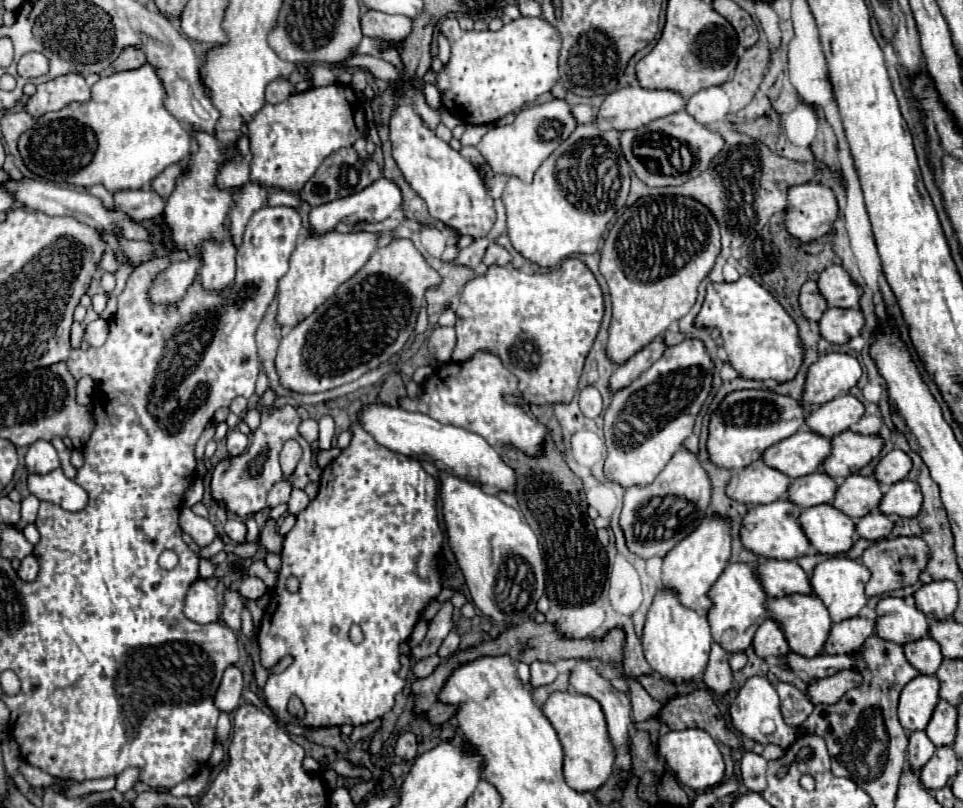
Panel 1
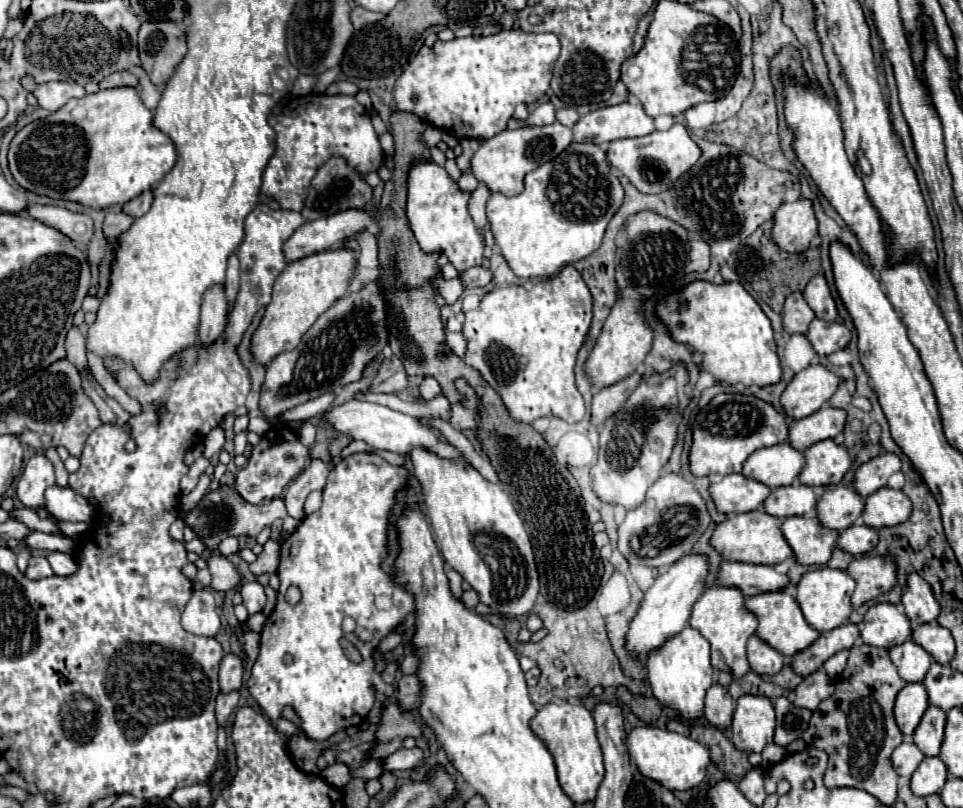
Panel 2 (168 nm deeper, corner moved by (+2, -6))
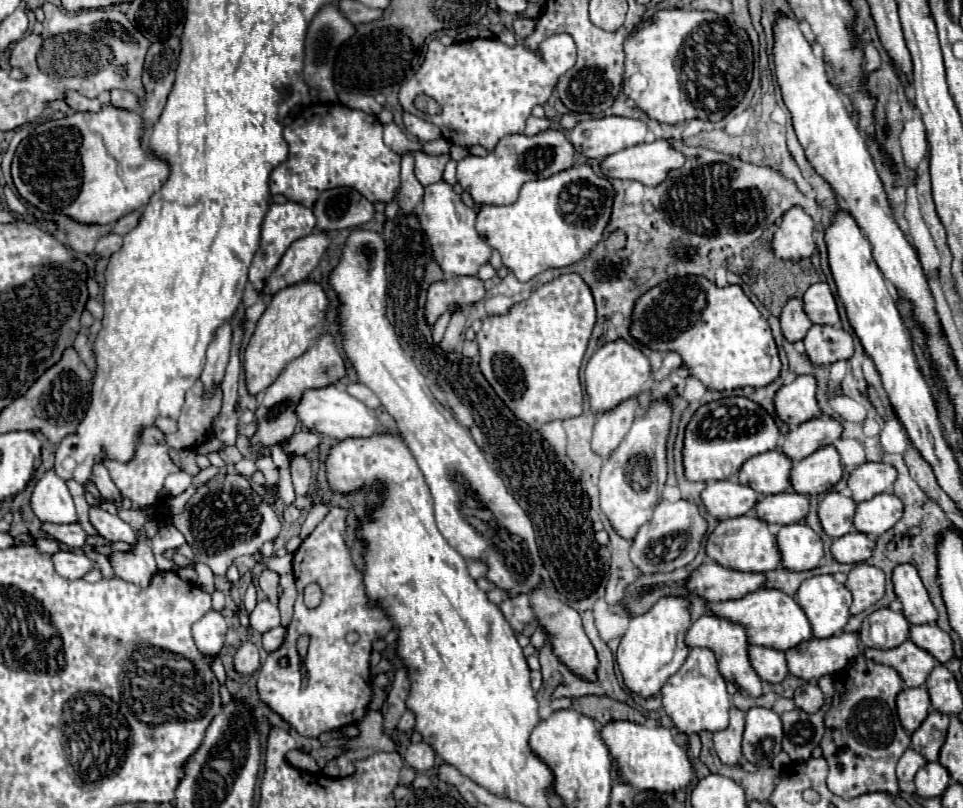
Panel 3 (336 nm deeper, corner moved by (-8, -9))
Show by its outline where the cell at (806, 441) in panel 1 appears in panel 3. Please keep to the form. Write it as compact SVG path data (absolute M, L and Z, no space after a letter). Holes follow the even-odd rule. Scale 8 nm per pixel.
M778 449L750 457L738 471L738 481L750 485L760 495L774 495L790 491L790 469L792 461Z

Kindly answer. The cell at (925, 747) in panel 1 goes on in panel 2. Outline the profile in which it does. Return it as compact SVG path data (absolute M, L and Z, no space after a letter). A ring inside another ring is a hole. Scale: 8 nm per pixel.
M904 740L894 752L892 752L892 766L900 776L912 776L916 766L920 766L920 762L926 756L922 754L922 750L912 742L912 740Z

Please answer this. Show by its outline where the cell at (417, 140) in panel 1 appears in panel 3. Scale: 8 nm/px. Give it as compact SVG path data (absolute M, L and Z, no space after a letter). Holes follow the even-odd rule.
M438 181L426 187L420 211L422 213L418 213L418 221L432 245L434 259L438 261L444 275L478 275L478 269L490 261L492 251L490 245L486 245L486 241L474 229L474 209L466 207L448 183Z

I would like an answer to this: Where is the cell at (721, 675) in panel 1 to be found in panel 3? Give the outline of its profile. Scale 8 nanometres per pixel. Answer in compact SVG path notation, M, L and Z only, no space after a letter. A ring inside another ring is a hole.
M740 709L730 711L730 725L724 731L714 733L714 749L722 763L740 765L742 761L742 733L744 733L744 713Z

